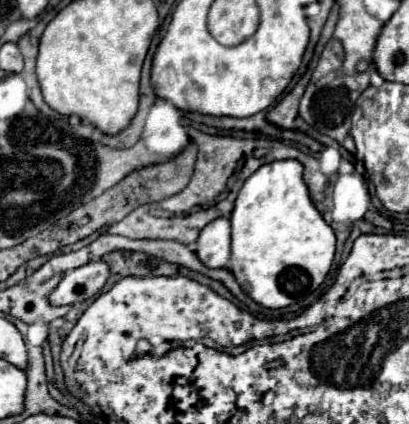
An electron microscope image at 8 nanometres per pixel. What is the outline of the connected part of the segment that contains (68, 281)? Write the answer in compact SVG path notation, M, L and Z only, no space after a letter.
M93 260L81 268L63 274L57 288L51 290L51 306L65 306L95 296L109 278L109 266L103 260Z

